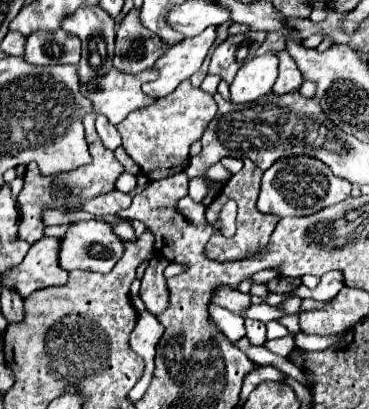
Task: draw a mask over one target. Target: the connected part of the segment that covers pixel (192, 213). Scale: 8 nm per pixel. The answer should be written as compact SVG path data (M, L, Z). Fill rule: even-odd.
M184 196L182 200L178 200L178 210L184 214L184 218L188 220L188 222L192 222L192 224L208 224L206 222L206 216L204 216L204 212L206 212L206 208L202 206L202 204L196 204L196 202L192 202L192 198L190 196Z

